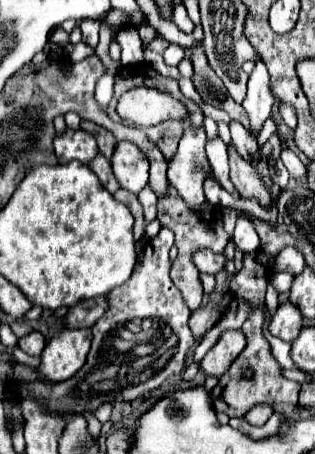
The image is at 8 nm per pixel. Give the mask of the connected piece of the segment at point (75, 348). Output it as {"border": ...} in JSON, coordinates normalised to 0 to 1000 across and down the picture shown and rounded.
{"border":[[[203,725],[184,742],[159,747],[146,773],[127,782],[127,808],[95,813],[83,804],[51,804],[51,826],[89,839],[210,839],[222,835],[273,795],[286,773],[286,729]]]}

